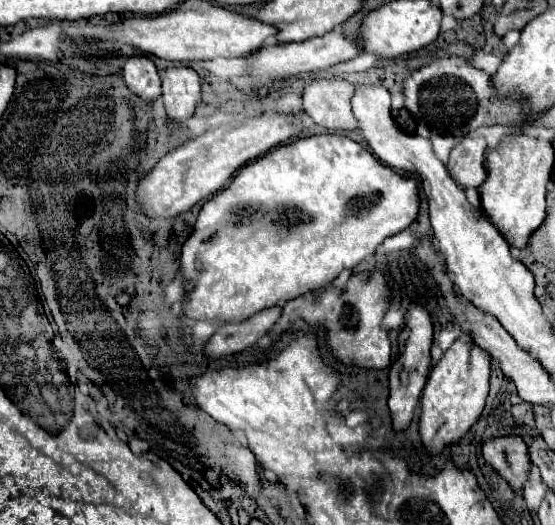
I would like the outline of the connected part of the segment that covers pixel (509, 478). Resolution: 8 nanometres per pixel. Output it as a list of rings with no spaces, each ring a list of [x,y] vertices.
[[[502,436],[484,442],[482,456],[510,484],[514,494],[524,494],[524,484],[528,482],[532,462],[520,436]]]

